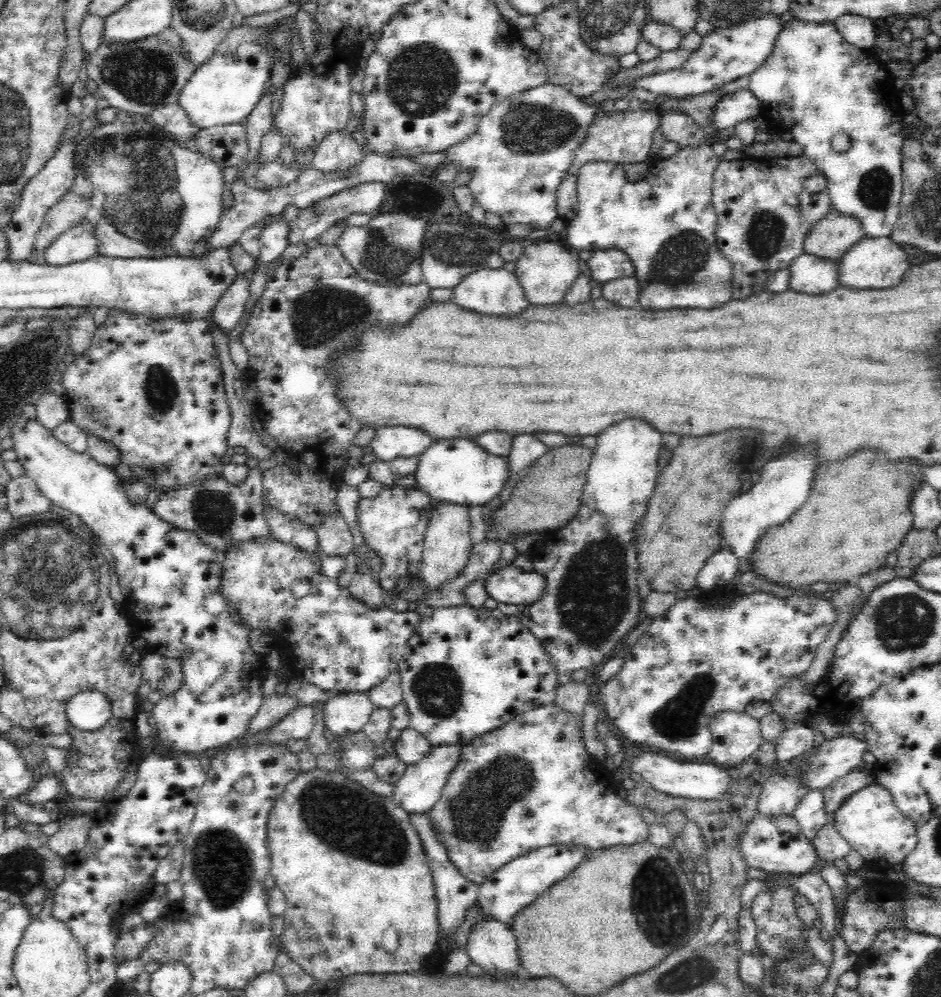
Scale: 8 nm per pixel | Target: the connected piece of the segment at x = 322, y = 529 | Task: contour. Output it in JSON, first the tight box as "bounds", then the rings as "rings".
{"bounds":[318,514,354,558],"rings":[[[342,514],[325,521],[318,529],[318,539],[323,557],[346,558],[354,551],[354,536],[350,532]]]}

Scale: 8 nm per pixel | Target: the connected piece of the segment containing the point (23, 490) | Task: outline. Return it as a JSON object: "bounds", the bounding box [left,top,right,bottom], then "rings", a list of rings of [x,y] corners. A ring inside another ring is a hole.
{"bounds":[6,474,55,524],"rings":[[[27,474],[10,478],[6,482],[6,502],[12,517],[18,524],[48,520],[53,523],[55,517],[49,512],[51,503],[41,494],[38,484]]]}

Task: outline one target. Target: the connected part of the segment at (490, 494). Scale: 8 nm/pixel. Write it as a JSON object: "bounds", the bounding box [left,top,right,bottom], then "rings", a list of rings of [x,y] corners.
{"bounds":[414,438,511,508],"rings":[[[448,438],[435,440],[428,450],[420,454],[420,464],[414,477],[414,488],[424,492],[435,503],[448,502],[470,508],[486,505],[503,492],[511,480],[511,471],[508,470],[508,457],[490,454],[473,440]]]}

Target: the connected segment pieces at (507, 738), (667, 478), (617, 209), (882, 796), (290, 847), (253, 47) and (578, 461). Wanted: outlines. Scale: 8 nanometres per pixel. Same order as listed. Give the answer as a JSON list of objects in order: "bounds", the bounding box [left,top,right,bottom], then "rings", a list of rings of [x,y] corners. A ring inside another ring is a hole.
[{"bounds":[427,703,647,886],"rings":[[[548,703],[537,706],[534,710],[518,714],[514,720],[507,722],[498,730],[492,730],[484,736],[476,737],[469,743],[460,747],[460,756],[456,760],[456,766],[452,767],[447,776],[438,802],[427,812],[427,818],[431,828],[435,830],[436,837],[445,848],[450,862],[466,880],[480,886],[488,876],[500,870],[502,866],[528,854],[531,850],[562,843],[582,843],[590,850],[605,849],[606,847],[618,845],[631,845],[635,842],[647,840],[646,822],[641,817],[641,811],[636,805],[628,803],[623,797],[621,785],[613,780],[611,770],[604,766],[604,762],[598,762],[586,750],[584,739],[582,739],[582,715],[572,713],[556,703]]]},{"bounds":[632,428,764,596],"rings":[[[752,428],[726,430],[712,436],[680,436],[682,440],[671,450],[668,464],[660,468],[656,486],[648,498],[644,515],[633,527],[632,543],[636,551],[637,576],[642,580],[646,579],[646,584],[652,588],[651,590],[683,596],[687,591],[697,587],[698,573],[707,559],[724,544],[724,512],[730,501],[742,495],[742,484],[736,484],[740,480],[741,473],[740,468],[736,468],[738,458],[746,456],[744,450],[750,450],[752,444],[762,436],[764,434],[760,430],[752,430]]]},{"bounds":[566,139,731,310],"rings":[[[710,139],[698,146],[681,146],[670,158],[649,162],[646,174],[638,182],[626,179],[624,163],[588,161],[578,172],[578,208],[576,218],[568,222],[566,245],[578,250],[623,250],[634,263],[639,285],[639,304],[646,310],[670,308],[716,308],[731,295],[731,262],[722,254],[714,234],[716,216],[711,201],[713,174],[720,157],[712,150]]]},{"bounds":[834,782,919,868],"rings":[[[874,782],[857,790],[834,812],[834,827],[859,852],[866,863],[874,862],[874,868],[902,863],[916,848],[919,841],[916,821],[898,809],[892,793]]]},{"bounds":[268,768,441,981],"rings":[[[316,768],[312,772],[304,772],[300,777],[294,778],[288,784],[284,794],[278,797],[272,806],[268,816],[268,850],[270,851],[271,866],[270,874],[275,878],[276,885],[284,893],[286,910],[283,914],[285,930],[279,936],[279,941],[286,945],[286,951],[290,958],[301,966],[318,981],[340,980],[351,975],[364,974],[413,974],[423,971],[424,960],[436,948],[441,934],[438,922],[438,901],[434,890],[434,877],[432,876],[431,862],[428,860],[427,851],[418,829],[412,823],[411,814],[403,808],[396,806],[391,797],[382,797],[374,794],[354,781],[352,775],[346,776],[338,770],[322,770]],[[386,930],[394,930],[398,936],[397,949],[388,953],[382,946],[382,938]]]},{"bounds":[179,26,277,128],"rings":[[[234,26],[211,60],[200,66],[180,94],[179,103],[186,109],[192,123],[210,128],[218,125],[245,123],[260,98],[267,92],[273,67],[277,62],[276,46],[267,26]]]},{"bounds":[485,444,593,542],"rings":[[[581,444],[549,448],[527,468],[525,478],[516,482],[512,498],[493,512],[485,538],[510,542],[508,535],[514,530],[542,534],[567,526],[581,510],[592,454],[593,448]]]}]

